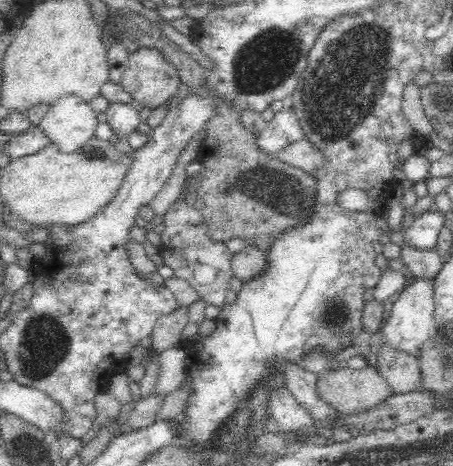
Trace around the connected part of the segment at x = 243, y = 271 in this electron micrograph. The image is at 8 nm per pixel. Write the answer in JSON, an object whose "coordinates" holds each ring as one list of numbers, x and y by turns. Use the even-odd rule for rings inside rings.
{"coordinates":[[251,241,241,252,235,252,231,256,231,268,234,277,242,282,253,280,255,276,259,276,267,266,267,257,265,251,261,250,258,244]]}

